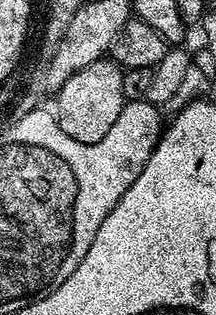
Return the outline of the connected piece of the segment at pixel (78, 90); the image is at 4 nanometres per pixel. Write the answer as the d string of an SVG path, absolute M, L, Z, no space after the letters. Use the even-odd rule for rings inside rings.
M110 57L98 58L89 68L81 68L81 72L73 72L69 80L57 92L59 98L53 105L54 113L59 119L61 132L65 136L73 136L81 144L97 144L97 140L105 140L109 128L121 116L123 97L124 67Z

